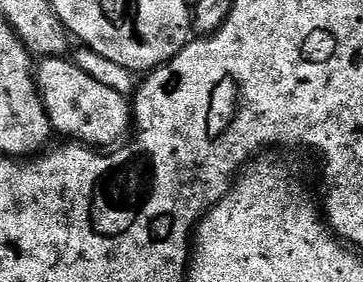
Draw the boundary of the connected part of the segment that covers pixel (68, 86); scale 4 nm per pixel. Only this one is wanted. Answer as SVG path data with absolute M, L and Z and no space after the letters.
M62 56L54 58L44 58L44 86L42 82L42 97L44 99L45 113L51 121L53 131L66 135L66 138L72 137L85 145L91 145L96 148L110 148L108 146L122 141L130 130L130 124L134 122L134 110L130 108L130 101L127 95L116 92L112 88L106 87L98 80L81 69L73 61Z

